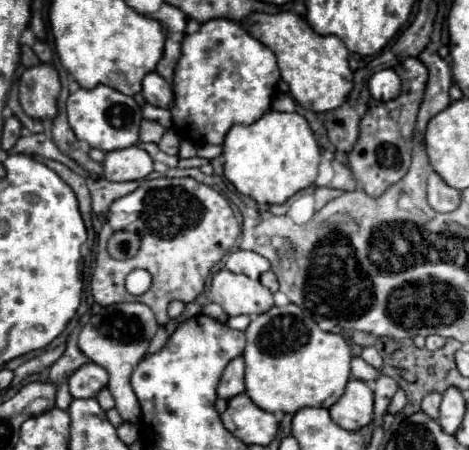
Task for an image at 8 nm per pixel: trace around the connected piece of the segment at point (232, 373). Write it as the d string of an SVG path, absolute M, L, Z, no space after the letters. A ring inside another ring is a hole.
M235 357L223 371L219 387L217 387L217 397L221 399L231 399L239 393L245 391L245 381L243 381L243 371L245 371L245 363L241 357Z

